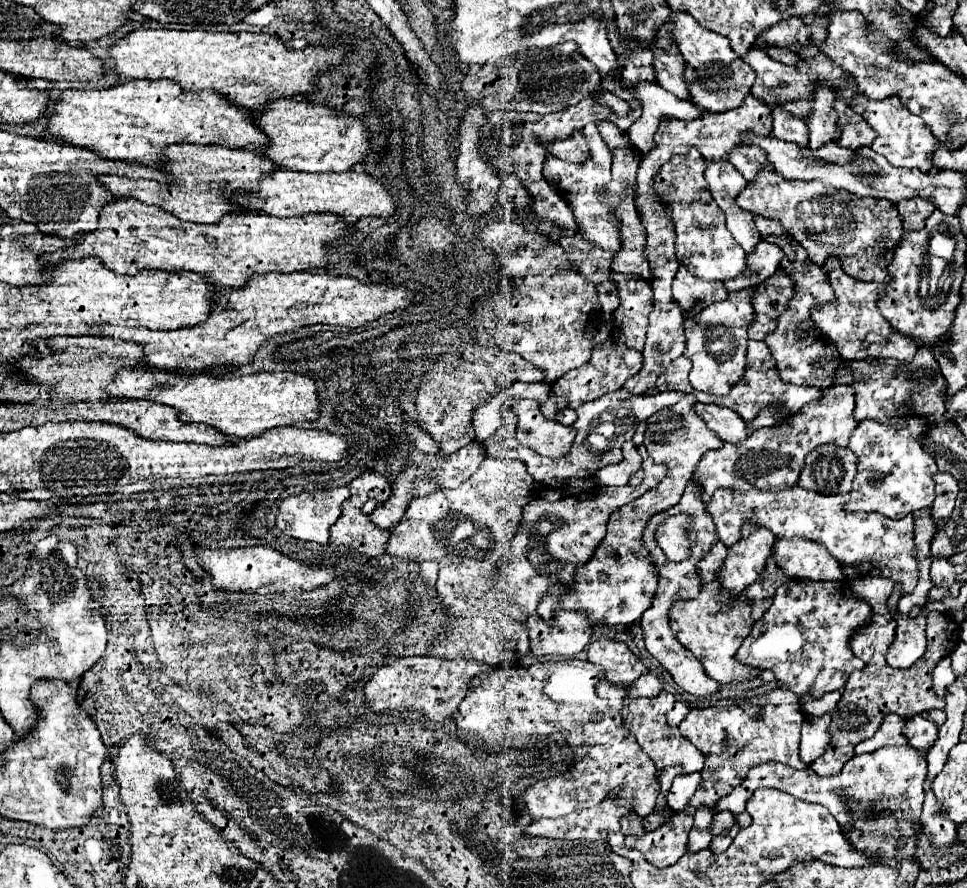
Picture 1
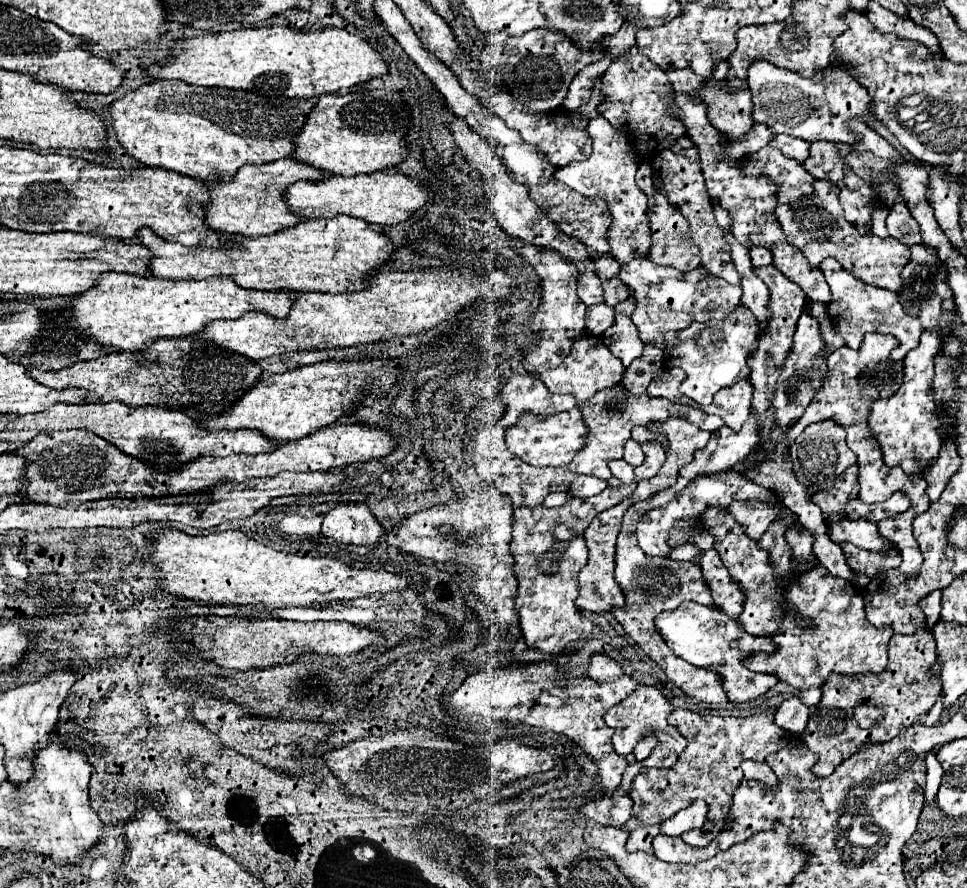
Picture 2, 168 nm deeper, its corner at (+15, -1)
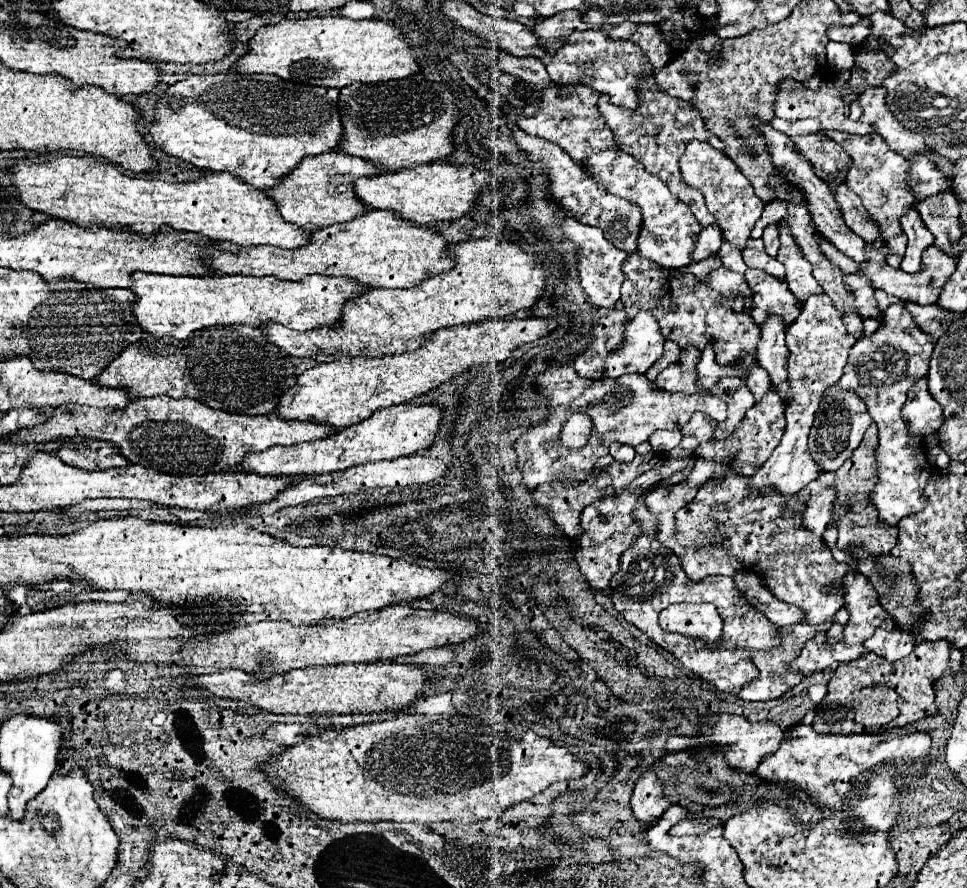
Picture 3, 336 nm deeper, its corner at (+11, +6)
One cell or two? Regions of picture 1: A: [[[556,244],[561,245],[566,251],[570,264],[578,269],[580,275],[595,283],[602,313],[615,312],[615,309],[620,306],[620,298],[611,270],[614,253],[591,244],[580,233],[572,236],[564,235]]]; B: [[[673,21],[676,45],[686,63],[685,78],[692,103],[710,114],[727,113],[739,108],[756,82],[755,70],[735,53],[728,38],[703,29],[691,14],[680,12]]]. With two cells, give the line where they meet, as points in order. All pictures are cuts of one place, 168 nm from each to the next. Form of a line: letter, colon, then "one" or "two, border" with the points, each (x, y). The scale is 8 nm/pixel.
A: one
B: one

